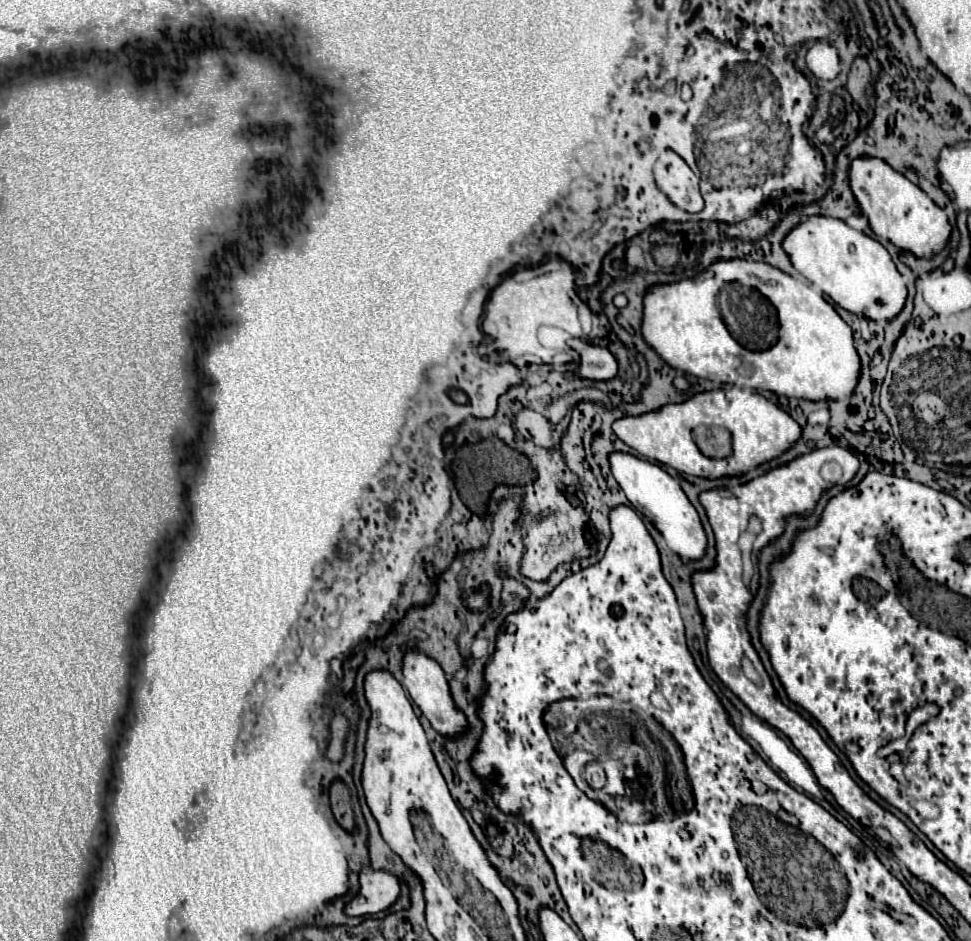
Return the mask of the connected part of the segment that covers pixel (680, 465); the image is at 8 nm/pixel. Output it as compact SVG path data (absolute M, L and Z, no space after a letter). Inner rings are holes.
M729 386L729 390L725 388L717 388L717 390L709 390L709 392L699 392L691 398L687 398L685 402L679 404L665 404L657 410L639 414L639 416L623 416L619 420L613 422L613 432L633 450L637 450L641 456L645 458L653 458L661 464L669 464L671 468L675 468L677 472L685 472L685 474L693 474L693 476L703 476L703 478L721 478L721 476L739 476L745 474L747 470L753 470L755 466L777 458L779 454L783 454L795 440L799 440L801 436L801 428L799 424L781 408L777 408L773 402L769 402L767 398L763 398L757 392L745 392L743 388L737 386ZM697 424L705 424L705 426L725 426L727 430L731 430L731 438L733 438L733 452L729 458L707 458L699 452L699 448L695 446L695 442L691 440L691 428L695 428Z

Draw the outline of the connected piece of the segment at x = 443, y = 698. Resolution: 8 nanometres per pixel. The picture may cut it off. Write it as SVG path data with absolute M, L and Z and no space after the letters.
M409 648L403 656L403 680L405 680L405 688L409 690L413 702L421 708L421 712L427 716L427 720L431 722L431 726L447 736L459 736L461 732L465 732L467 728L467 720L463 716L461 710L457 710L449 686L447 686L447 678L441 670L441 666L429 658L427 654L423 654L417 648Z

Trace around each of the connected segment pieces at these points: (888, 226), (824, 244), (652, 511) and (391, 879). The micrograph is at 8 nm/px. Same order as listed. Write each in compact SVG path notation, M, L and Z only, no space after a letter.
M853 158L849 164L849 188L867 216L871 230L897 248L913 252L919 258L929 258L941 252L947 244L951 226L947 222L947 214L933 204L933 200L909 182L903 174L895 172L881 158Z
M809 216L783 238L781 246L795 270L799 270L815 288L825 292L835 304L857 316L885 322L897 316L905 304L907 286L889 252L875 238L853 230L843 220Z
M627 452L611 454L609 466L611 466L613 478L619 482L627 500L633 504L633 508L639 514L643 514L663 534L667 546L675 554L685 556L689 560L703 558L707 536L703 532L703 526L701 526L701 520L699 520L695 508L691 506L691 502L687 500L687 496L683 494L683 490L675 478L671 478L661 466L641 460Z
M363 868L359 874L359 894L345 906L347 916L369 916L391 906L399 896L399 880L391 872Z

